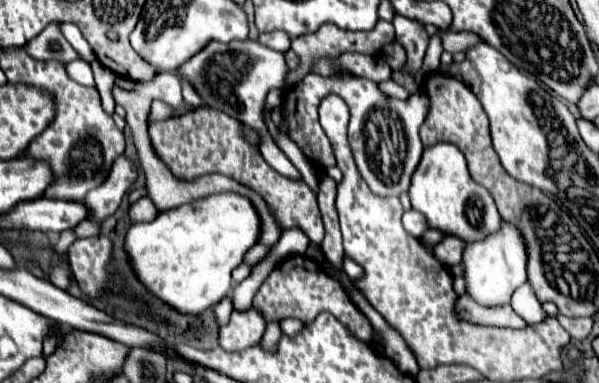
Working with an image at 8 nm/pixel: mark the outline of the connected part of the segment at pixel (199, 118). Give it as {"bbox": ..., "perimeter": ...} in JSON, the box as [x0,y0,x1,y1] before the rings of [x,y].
{"bbox":[149,106,323,244],"perimeter":[[[199,106],[189,114],[153,122],[149,126],[151,148],[161,162],[167,164],[171,174],[179,180],[195,180],[209,172],[225,174],[243,186],[255,190],[269,206],[281,230],[301,228],[313,244],[323,240],[323,222],[317,208],[317,196],[305,180],[291,180],[271,170],[258,147],[250,145],[243,136],[243,124],[209,106]]]}

